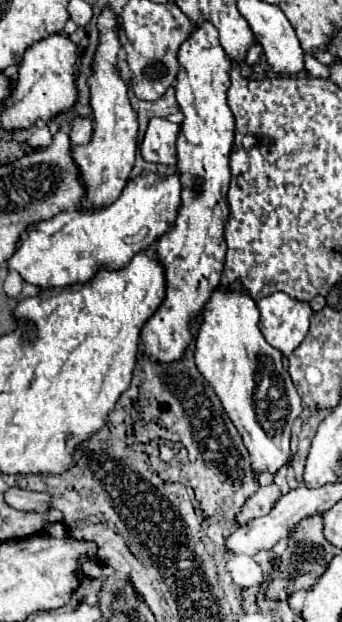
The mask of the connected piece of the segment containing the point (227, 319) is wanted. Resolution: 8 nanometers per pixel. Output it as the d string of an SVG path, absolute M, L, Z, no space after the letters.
M236 284L234 288L228 288L228 292L216 290L212 294L212 298L208 300L208 304L204 306L202 316L204 316L204 322L200 326L200 332L196 338L196 350L194 350L196 366L202 372L202 376L210 382L210 386L214 388L228 418L240 432L244 446L248 448L248 454L250 454L250 468L252 468L254 478L258 478L264 472L276 474L290 460L290 454L292 454L290 452L290 432L292 432L294 420L302 412L302 400L290 380L288 370L284 368L282 354L264 340L264 336L258 328L258 320L260 320L258 306L240 288L240 284Z

